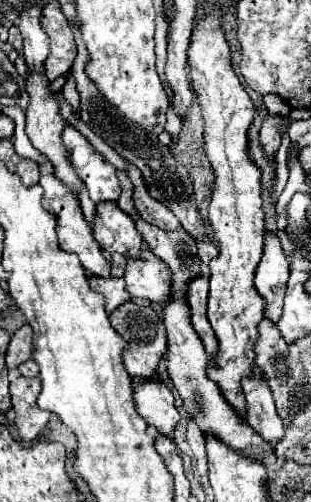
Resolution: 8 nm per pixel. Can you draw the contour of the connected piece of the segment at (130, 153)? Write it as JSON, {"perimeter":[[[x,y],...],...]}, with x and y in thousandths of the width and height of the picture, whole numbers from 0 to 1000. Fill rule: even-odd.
{"perimeter":[[[222,44],[222,52],[235,64],[238,80],[248,84],[248,96],[254,96],[254,108],[248,108],[241,124],[235,124],[228,147],[235,147],[241,163],[248,163],[248,179],[254,179],[254,191],[260,191],[260,239],[267,239],[312,271],[325,271],[383,311],[395,311],[402,319],[415,319],[421,327],[434,327],[434,331],[453,339],[460,359],[479,367],[479,386],[486,386],[498,398],[524,402],[543,418],[556,418],[556,426],[569,430],[569,438],[582,442],[582,450],[595,454],[595,462],[633,482],[633,506],[640,506],[640,514],[646,514],[659,526],[672,526],[672,518],[698,510],[698,490],[691,490],[691,486],[672,478],[672,470],[666,470],[666,450],[659,450],[659,438],[646,434],[646,426],[640,426],[640,418],[633,418],[627,386],[621,386],[621,363],[614,363],[614,355],[608,355],[601,335],[595,335],[582,323],[569,323],[569,315],[556,311],[556,303],[550,303],[537,291],[511,287],[505,267],[486,267],[486,263],[460,259],[453,251],[415,243],[402,231],[389,231],[389,227],[376,223],[376,215],[370,215],[350,199],[338,199],[338,195],[318,187],[312,171],[305,171],[305,167],[286,159],[286,151],[273,147],[273,127],[286,124],[286,108],[280,108],[273,84],[267,84],[267,76],[260,76],[257,58],[244,48],[235,48],[235,44]]]}

